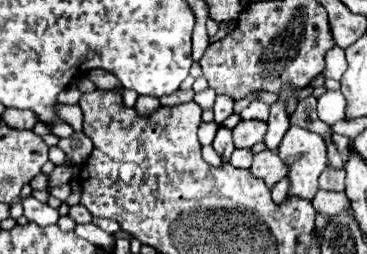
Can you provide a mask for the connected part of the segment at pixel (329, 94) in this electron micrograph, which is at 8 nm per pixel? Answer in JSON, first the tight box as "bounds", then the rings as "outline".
{"bounds":[317,90,345,124],"outline":[[[327,90],[319,100],[317,100],[317,116],[325,124],[335,124],[343,120],[345,112],[345,96],[341,90]]]}

